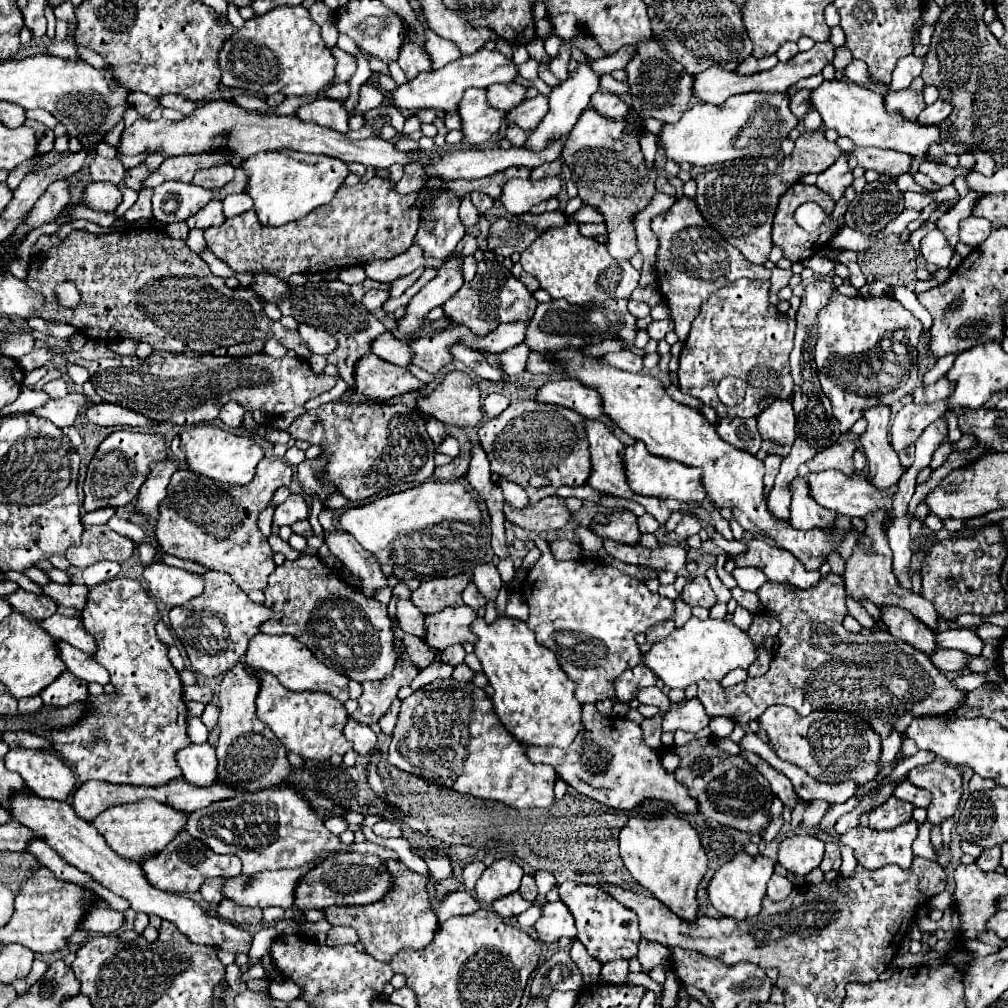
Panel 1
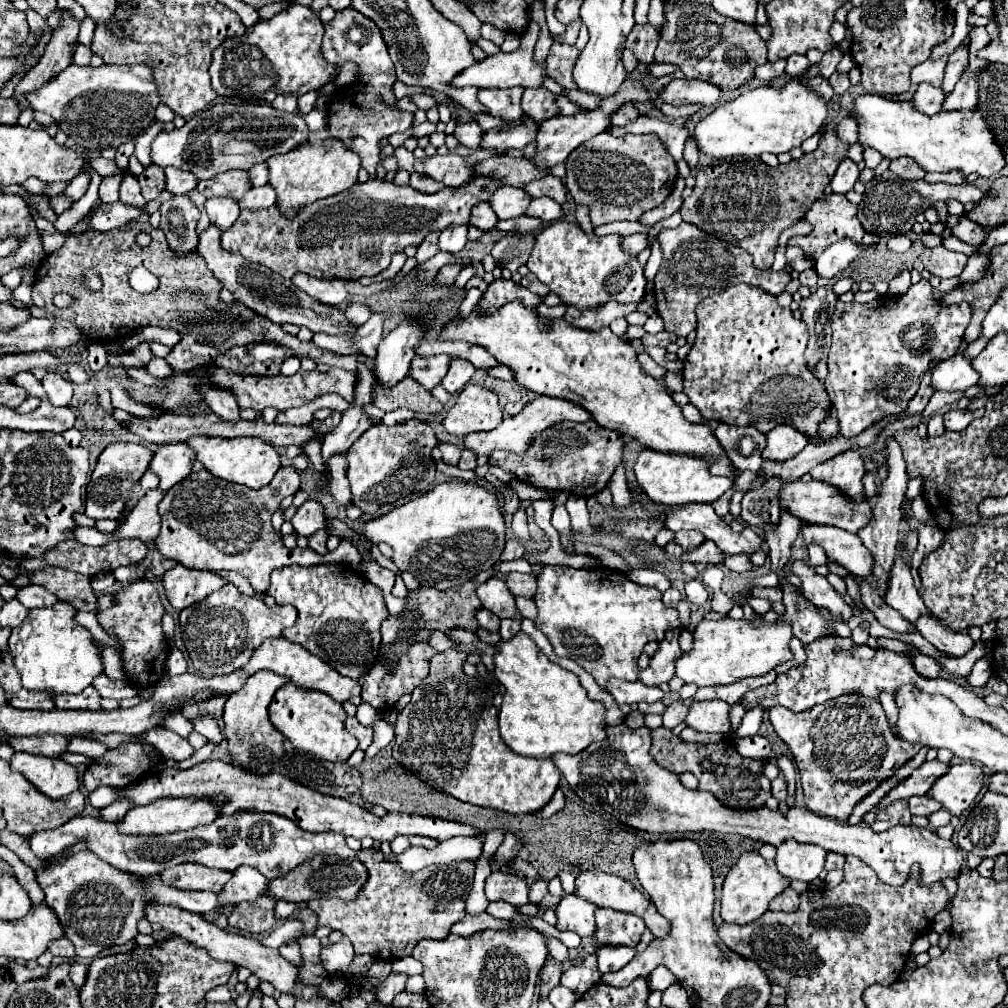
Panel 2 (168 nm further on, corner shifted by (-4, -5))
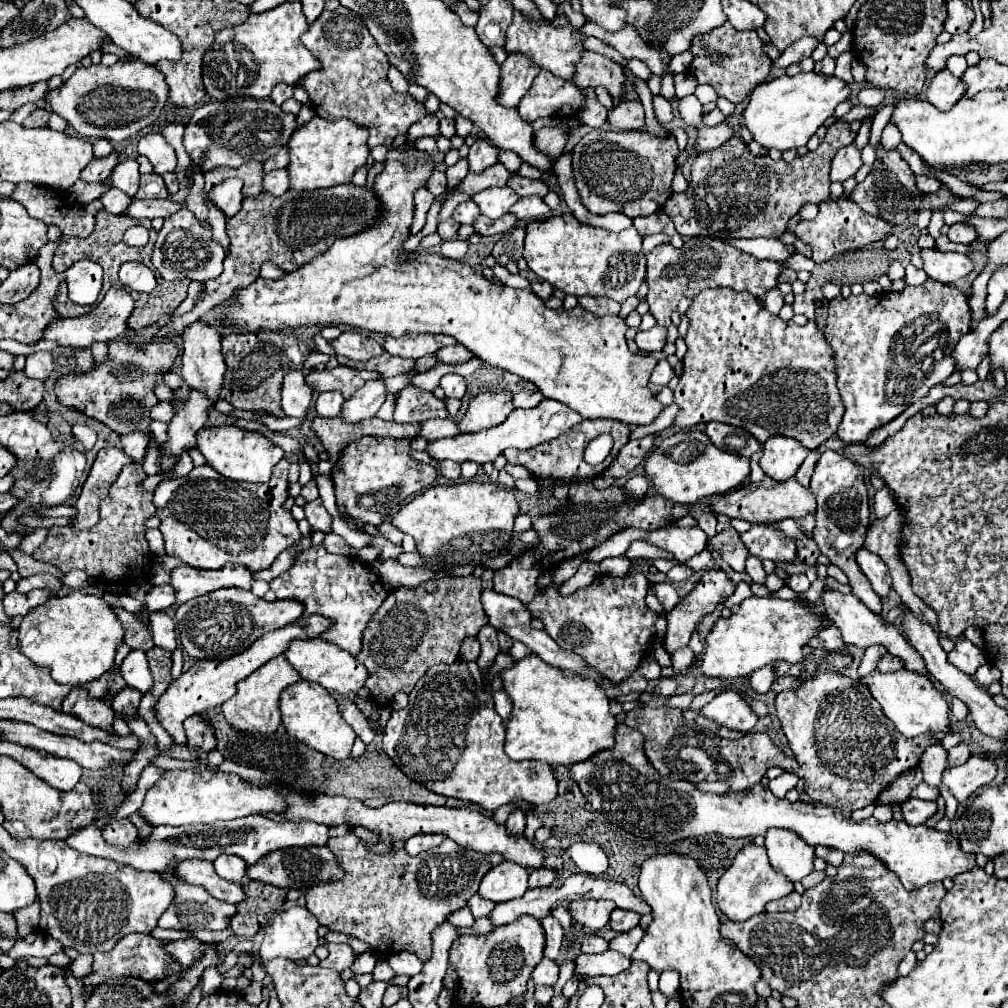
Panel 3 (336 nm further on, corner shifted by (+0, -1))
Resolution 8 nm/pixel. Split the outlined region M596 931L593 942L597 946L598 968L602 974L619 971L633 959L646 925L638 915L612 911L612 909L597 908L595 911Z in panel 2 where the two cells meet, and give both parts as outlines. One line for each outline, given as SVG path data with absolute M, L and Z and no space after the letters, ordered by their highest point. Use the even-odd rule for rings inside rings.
M597 908L595 911L596 931L593 942L598 946L638 945L646 925L638 915Z
M598 946L598 968L602 974L619 971L633 959L637 951L629 946Z

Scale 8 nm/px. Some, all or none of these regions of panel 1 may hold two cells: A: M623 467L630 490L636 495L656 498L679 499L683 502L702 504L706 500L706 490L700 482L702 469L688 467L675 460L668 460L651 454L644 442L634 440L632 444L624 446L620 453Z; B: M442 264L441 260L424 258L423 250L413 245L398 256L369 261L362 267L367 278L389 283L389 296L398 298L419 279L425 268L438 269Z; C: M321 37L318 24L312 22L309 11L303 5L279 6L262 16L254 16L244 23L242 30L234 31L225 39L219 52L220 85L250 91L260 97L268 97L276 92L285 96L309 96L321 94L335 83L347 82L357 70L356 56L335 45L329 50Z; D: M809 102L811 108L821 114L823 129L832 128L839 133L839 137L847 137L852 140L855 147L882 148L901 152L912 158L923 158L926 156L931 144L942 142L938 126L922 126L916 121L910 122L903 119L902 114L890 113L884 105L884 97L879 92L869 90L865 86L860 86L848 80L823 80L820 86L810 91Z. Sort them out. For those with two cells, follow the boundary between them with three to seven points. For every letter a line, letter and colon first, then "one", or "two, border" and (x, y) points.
A: one
B: two, border (424, 268), (421, 265), (409, 274), (401, 275), (389, 283)
C: two, border (330, 50), (335, 59), (334, 83)
D: one

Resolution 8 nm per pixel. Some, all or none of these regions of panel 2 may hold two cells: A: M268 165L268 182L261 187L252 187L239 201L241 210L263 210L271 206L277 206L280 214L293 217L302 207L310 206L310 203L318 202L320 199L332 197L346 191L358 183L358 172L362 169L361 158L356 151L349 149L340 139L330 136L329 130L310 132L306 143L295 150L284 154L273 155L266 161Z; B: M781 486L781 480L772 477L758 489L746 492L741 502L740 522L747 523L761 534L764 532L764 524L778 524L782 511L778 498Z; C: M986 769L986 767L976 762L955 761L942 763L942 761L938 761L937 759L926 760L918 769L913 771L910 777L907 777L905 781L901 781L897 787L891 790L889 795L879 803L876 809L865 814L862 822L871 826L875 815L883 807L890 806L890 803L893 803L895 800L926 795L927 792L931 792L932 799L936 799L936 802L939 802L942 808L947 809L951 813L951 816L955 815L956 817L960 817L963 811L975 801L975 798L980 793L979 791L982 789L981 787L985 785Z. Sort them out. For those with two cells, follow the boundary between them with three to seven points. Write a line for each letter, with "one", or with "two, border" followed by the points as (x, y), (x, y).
A: two, border (267, 182), (275, 191), (276, 205)
B: one
C: two, border (953, 762), (934, 781), (930, 791)

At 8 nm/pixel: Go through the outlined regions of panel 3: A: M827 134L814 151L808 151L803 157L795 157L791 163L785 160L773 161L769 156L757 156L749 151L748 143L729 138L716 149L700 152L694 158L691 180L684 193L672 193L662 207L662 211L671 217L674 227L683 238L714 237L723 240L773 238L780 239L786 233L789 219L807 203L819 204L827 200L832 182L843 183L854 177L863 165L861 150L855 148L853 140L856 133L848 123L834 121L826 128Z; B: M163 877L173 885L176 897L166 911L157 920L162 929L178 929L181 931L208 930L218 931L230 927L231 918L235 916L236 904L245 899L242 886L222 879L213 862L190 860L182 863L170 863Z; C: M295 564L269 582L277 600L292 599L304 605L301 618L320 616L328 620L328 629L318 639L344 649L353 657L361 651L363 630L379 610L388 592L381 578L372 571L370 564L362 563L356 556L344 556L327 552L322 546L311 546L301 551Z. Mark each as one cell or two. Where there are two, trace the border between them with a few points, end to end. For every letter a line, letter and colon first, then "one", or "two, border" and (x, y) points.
A: two, border (851, 145), (843, 146), (832, 158), (829, 169), (829, 178), (832, 181)
B: two, border (176, 864), (173, 867), (173, 875), (182, 882), (202, 886), (213, 896), (235, 904)
C: one

